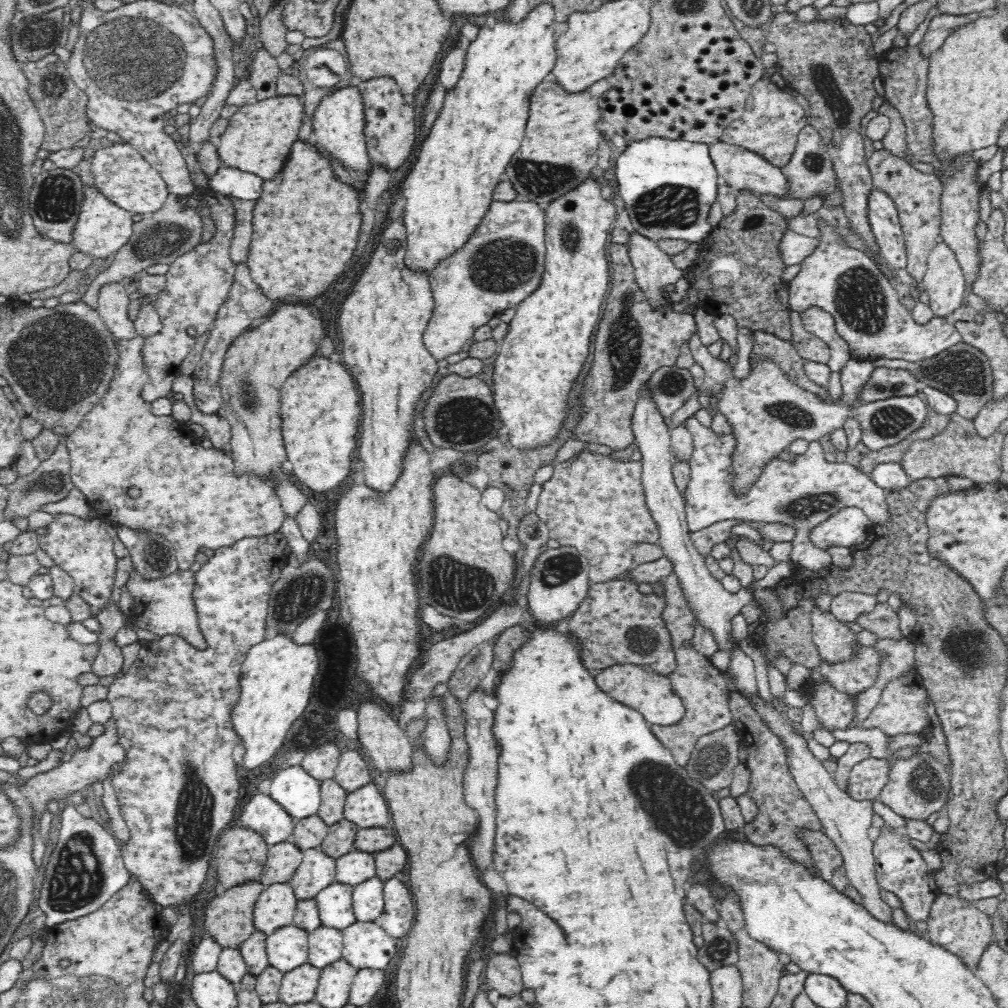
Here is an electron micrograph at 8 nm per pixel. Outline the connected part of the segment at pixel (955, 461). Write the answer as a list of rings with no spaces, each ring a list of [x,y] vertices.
[[[955,413],[949,416],[944,431],[930,439],[912,442],[904,452],[900,464],[912,481],[962,476],[962,478],[970,478],[977,484],[1001,484],[1004,437],[1005,435],[996,432],[990,439],[980,438],[974,421],[966,420]]]

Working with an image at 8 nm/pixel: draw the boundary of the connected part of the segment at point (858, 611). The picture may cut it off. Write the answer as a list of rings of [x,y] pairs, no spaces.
[[[844,592],[833,597],[830,610],[839,622],[857,623],[859,617],[872,613],[877,603],[874,595]]]

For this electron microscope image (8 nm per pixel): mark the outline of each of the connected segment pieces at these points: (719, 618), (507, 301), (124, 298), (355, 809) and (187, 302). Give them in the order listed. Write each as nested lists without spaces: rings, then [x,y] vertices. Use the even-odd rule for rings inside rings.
[[[648,382],[644,383],[639,390],[631,416],[631,429],[641,453],[641,485],[645,494],[645,501],[654,521],[660,527],[660,540],[657,544],[662,547],[664,556],[675,565],[674,574],[678,575],[696,620],[700,620],[709,630],[712,630],[716,636],[716,641],[718,641],[718,648],[727,651],[731,645],[729,636],[732,618],[740,613],[743,606],[754,600],[758,589],[770,588],[771,590],[775,588],[782,580],[791,577],[794,567],[785,561],[778,563],[775,567],[768,569],[765,577],[754,584],[754,588],[740,590],[738,594],[728,593],[724,586],[710,575],[704,557],[696,551],[696,547],[689,537],[685,519],[685,499],[681,490],[678,489],[671,469],[673,460],[671,430],[668,424],[664,422],[664,415],[658,410],[658,403],[649,389]]]
[[[494,200],[492,203],[489,214],[466,244],[466,250],[446,260],[429,278],[435,306],[423,341],[442,364],[448,356],[464,348],[476,328],[488,324],[508,308],[515,309],[534,294],[542,282],[546,264],[546,210],[534,201]]]
[[[122,283],[106,284],[98,296],[98,312],[107,329],[119,341],[137,337],[134,321],[129,317],[130,296]]]
[[[374,782],[347,793],[343,813],[359,829],[392,828],[387,802]]]
[[[209,187],[202,189],[202,197],[210,203],[212,220],[216,224],[216,233],[213,238],[204,243],[201,242],[190,252],[178,256],[172,264],[169,264],[169,270],[164,274],[166,277],[166,288],[156,297],[154,309],[162,321],[162,330],[156,336],[144,339],[142,355],[148,371],[148,382],[142,386],[142,398],[146,402],[152,403],[158,398],[164,398],[172,391],[172,380],[177,377],[176,370],[182,364],[185,357],[191,352],[196,343],[196,336],[202,336],[207,330],[210,330],[214,324],[217,312],[226,302],[229,296],[230,287],[234,282],[235,264],[230,258],[230,246],[233,239],[235,224],[237,222],[237,211],[235,210],[236,201],[226,195],[218,194],[212,191]],[[188,328],[194,328],[196,335],[188,334]]]

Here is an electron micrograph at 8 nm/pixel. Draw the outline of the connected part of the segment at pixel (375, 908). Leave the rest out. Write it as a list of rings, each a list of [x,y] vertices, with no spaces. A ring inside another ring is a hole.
[[[370,878],[361,885],[353,887],[353,913],[358,922],[375,922],[382,914],[385,905],[383,899],[383,881]]]

